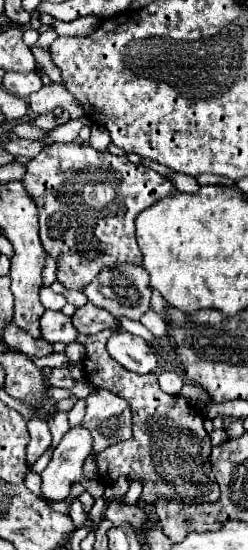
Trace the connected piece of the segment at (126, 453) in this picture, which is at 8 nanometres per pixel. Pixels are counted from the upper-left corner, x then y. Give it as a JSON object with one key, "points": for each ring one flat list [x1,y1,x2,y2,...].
{"points":[[120,328,102,330,92,336,80,336,76,342,84,344,84,376,94,388,110,390,112,394,124,398,132,410,132,428,134,436,126,442,108,446,96,454,96,464,100,470,98,482,110,486,118,476,130,476,132,480,144,482,142,500,154,502,160,496,184,502,184,504,202,504,218,502,218,482,212,474,210,458,210,436,204,428,206,416,190,406,182,396,170,396,160,390,156,374,132,374,118,366,106,350,106,340,118,334]]}

